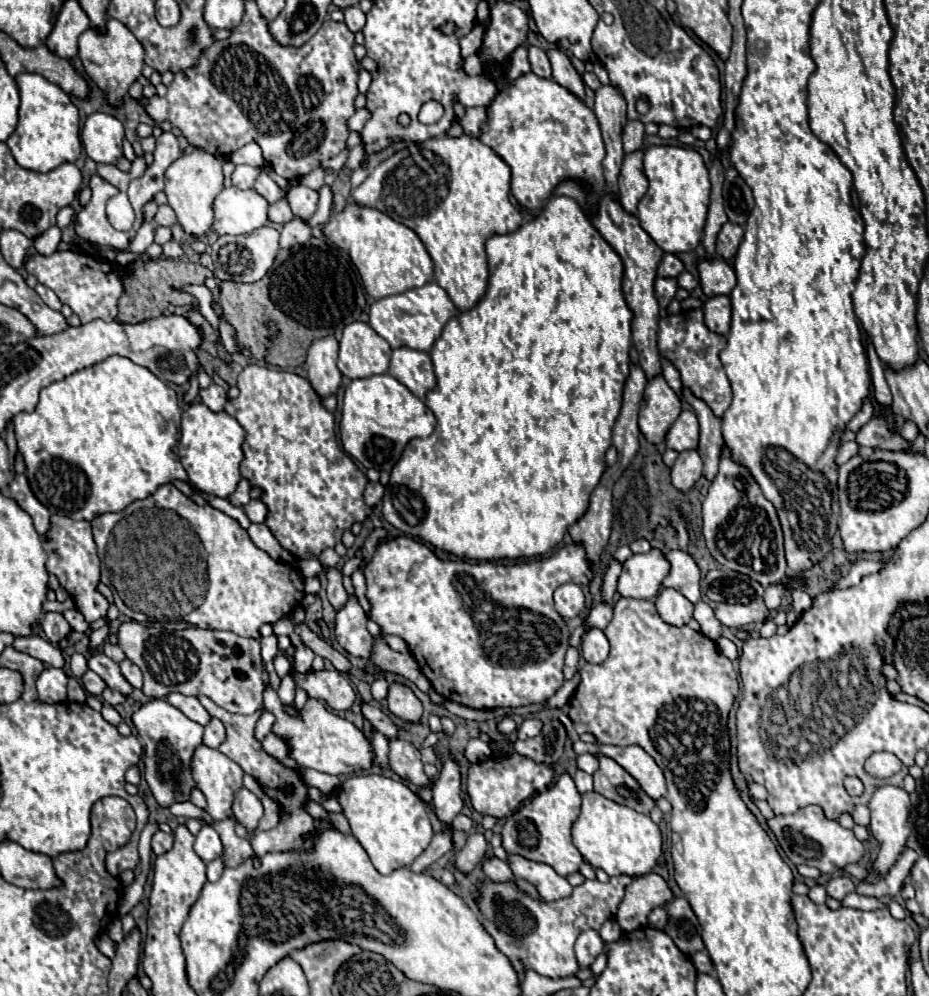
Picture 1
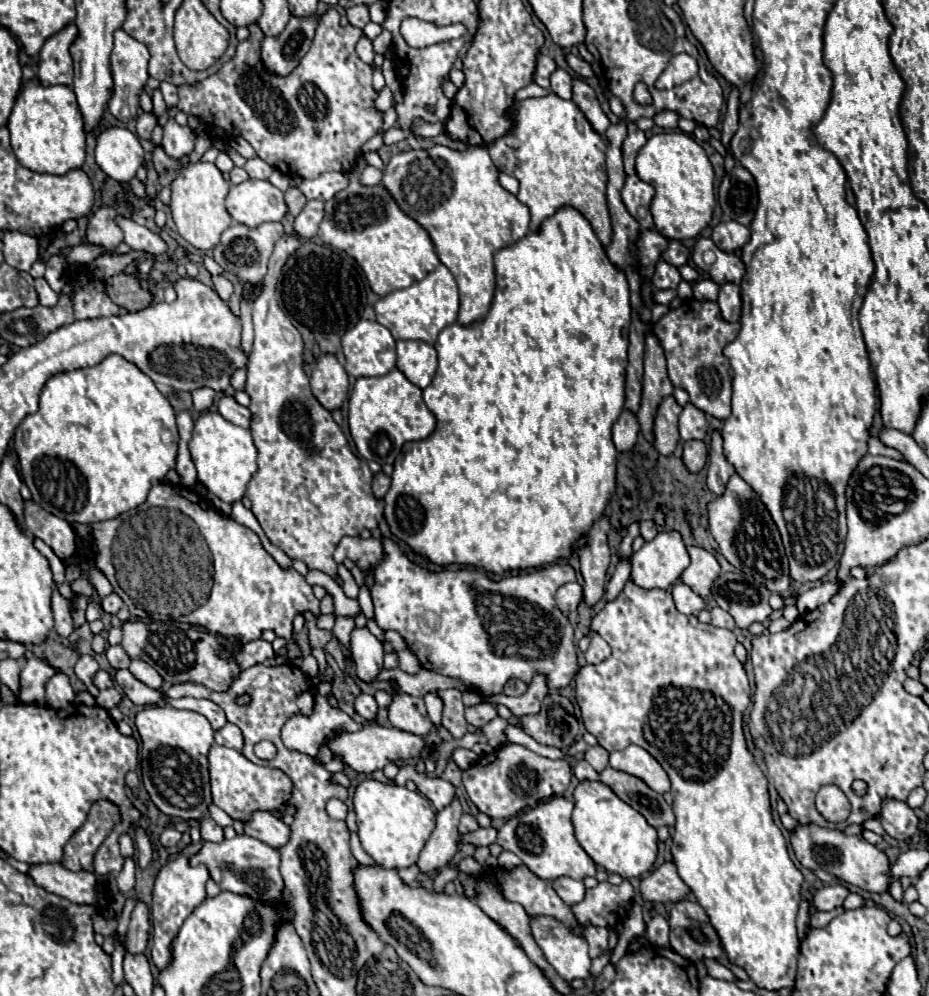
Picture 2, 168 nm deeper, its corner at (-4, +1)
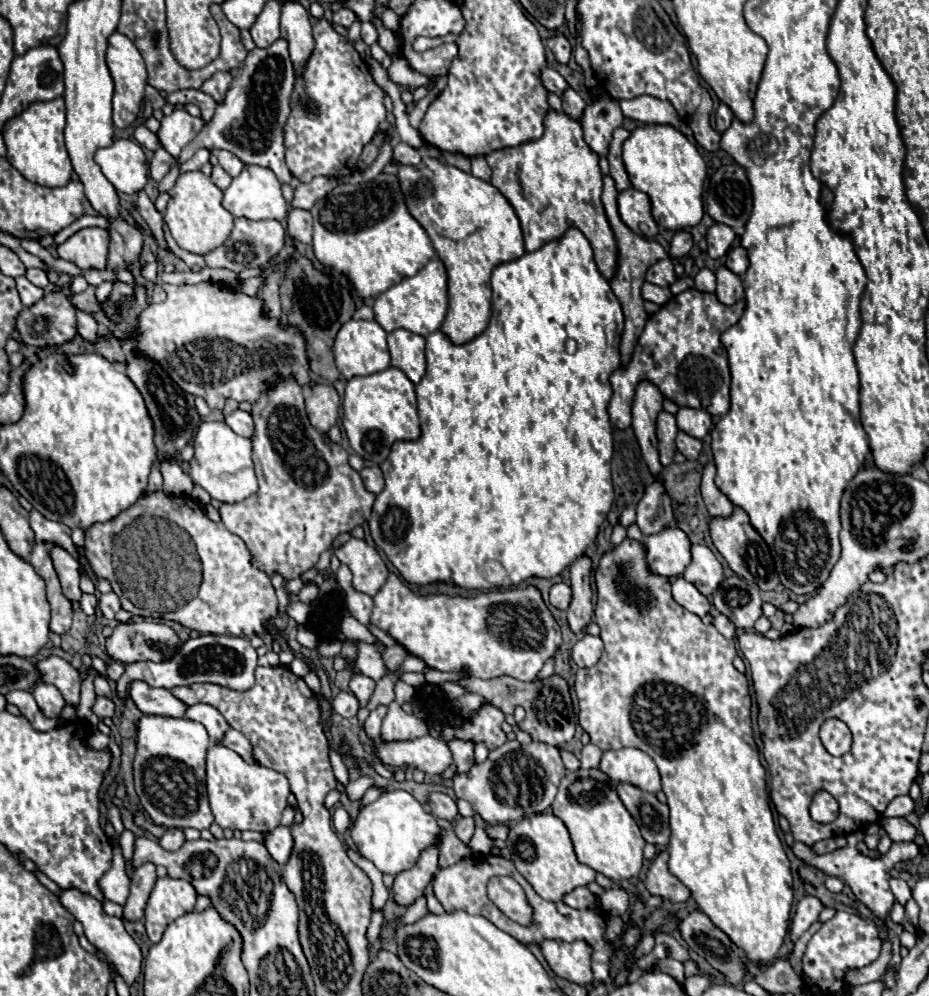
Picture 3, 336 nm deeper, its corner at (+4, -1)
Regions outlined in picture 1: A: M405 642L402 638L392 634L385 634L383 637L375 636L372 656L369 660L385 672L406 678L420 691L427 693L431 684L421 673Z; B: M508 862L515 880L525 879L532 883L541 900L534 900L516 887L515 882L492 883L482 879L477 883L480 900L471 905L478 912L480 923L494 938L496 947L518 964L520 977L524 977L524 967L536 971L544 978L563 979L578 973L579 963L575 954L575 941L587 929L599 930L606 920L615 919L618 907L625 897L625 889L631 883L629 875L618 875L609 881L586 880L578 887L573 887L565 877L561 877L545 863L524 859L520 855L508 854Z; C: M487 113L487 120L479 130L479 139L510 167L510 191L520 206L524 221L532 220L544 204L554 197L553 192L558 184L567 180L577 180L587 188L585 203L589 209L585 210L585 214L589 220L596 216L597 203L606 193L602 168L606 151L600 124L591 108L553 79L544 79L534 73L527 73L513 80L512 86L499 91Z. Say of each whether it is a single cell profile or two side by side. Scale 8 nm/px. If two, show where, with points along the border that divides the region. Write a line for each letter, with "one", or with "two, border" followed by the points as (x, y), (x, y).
A: two, border (383, 637), (384, 641), (396, 651), (408, 652)
B: two, border (573, 887), (568, 896), (550, 901), (541, 900)
C: one

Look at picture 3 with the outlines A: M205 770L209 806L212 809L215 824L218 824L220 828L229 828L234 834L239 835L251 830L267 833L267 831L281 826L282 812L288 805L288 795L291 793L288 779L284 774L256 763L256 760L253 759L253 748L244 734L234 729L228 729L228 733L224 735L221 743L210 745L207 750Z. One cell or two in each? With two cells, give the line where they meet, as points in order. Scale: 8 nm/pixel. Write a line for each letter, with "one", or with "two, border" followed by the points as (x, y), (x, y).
A: two, border (221, 744), (233, 749), (245, 761), (255, 763)

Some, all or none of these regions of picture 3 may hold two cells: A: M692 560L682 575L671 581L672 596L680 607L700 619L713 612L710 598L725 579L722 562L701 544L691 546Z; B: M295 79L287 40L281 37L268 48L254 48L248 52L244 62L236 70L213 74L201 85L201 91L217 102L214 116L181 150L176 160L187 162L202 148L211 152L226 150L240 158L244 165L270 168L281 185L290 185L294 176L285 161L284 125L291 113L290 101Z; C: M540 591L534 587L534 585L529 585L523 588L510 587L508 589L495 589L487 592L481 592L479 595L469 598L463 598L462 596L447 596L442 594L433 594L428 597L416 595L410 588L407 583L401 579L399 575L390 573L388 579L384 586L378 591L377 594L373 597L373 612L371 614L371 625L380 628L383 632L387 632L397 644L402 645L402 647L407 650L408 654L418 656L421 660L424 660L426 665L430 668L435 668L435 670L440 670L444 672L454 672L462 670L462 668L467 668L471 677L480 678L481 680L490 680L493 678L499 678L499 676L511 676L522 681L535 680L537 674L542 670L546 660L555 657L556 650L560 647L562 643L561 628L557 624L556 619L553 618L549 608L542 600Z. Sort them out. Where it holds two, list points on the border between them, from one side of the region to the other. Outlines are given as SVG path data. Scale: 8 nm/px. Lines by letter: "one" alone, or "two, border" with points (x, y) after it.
A: two, border (681, 576), (695, 587), (709, 598)
B: two, border (232, 72), (230, 85), (224, 92), (223, 98), (217, 103)
C: one

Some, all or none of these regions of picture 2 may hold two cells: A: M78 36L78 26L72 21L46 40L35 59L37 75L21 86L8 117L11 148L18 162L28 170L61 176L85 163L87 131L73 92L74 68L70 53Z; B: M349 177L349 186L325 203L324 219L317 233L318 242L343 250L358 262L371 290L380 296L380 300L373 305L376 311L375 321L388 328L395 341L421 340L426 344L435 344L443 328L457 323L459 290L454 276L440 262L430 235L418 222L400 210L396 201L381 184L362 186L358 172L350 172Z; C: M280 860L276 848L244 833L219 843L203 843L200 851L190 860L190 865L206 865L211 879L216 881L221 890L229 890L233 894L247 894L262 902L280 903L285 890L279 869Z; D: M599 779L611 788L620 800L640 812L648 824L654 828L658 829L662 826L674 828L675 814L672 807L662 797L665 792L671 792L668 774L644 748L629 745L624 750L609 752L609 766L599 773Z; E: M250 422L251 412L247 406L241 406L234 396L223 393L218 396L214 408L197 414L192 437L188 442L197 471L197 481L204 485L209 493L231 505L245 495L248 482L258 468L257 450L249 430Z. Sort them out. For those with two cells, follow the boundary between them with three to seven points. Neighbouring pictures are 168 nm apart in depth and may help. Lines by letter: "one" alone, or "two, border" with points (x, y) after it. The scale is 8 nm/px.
A: two, border (37, 74), (37, 77), (44, 84), (60, 83), (71, 86)
B: two, border (440, 262), (422, 279), (414, 281), (406, 287), (390, 291), (380, 297)
C: one
D: two, border (609, 766), (611, 765), (616, 769), (639, 777), (661, 795)
E: two, border (213, 409), (229, 421), (248, 429)

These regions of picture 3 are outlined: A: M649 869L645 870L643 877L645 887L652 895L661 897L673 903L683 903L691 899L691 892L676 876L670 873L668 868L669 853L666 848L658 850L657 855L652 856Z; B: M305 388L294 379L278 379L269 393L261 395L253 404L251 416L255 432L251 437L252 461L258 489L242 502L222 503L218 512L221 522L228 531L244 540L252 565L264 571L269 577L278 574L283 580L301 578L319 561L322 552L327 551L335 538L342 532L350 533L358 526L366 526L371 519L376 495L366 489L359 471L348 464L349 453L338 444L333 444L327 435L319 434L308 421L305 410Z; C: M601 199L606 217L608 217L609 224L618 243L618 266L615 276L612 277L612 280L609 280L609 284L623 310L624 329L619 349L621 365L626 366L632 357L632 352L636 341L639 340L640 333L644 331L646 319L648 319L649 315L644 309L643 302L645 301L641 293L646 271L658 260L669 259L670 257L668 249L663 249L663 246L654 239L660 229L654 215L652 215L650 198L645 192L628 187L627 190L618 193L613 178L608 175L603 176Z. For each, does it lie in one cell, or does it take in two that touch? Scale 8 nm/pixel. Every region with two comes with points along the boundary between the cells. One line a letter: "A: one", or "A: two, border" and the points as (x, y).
A: one
B: one
C: two, border (618, 193), (616, 204), (620, 218), (637, 233), (648, 239), (653, 239)

